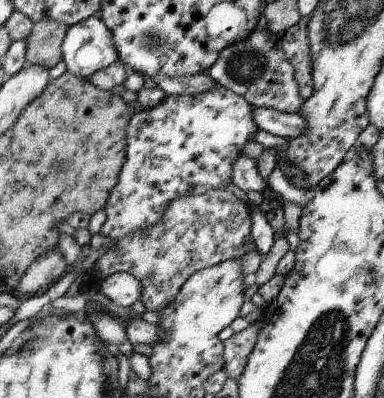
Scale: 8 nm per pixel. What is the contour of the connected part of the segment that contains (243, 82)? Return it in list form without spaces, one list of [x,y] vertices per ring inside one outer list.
[[[267,26],[257,28],[246,40],[240,40],[234,46],[226,46],[208,75],[224,88],[242,96],[253,107],[298,113],[304,104],[298,92],[298,82],[294,78],[294,66],[284,56],[281,37],[276,38]]]

